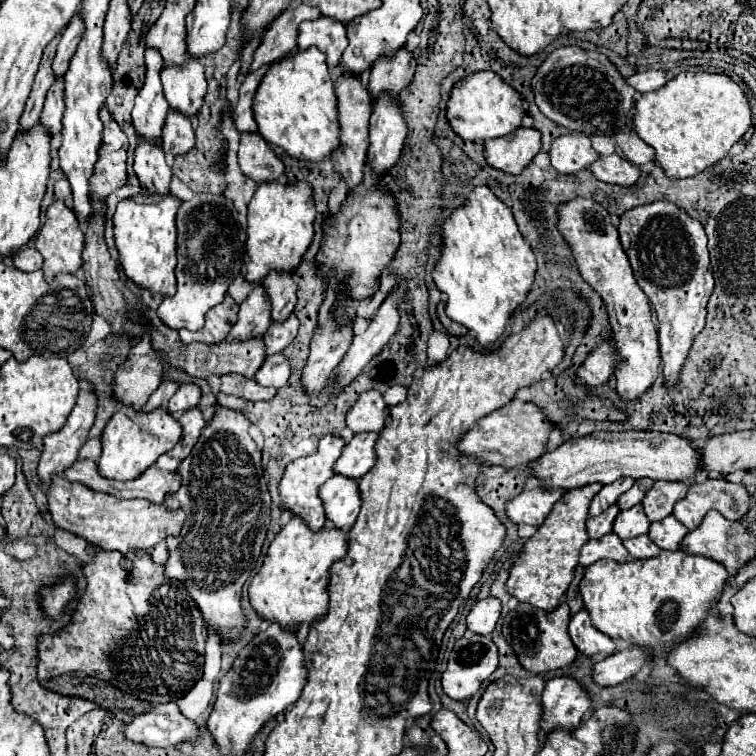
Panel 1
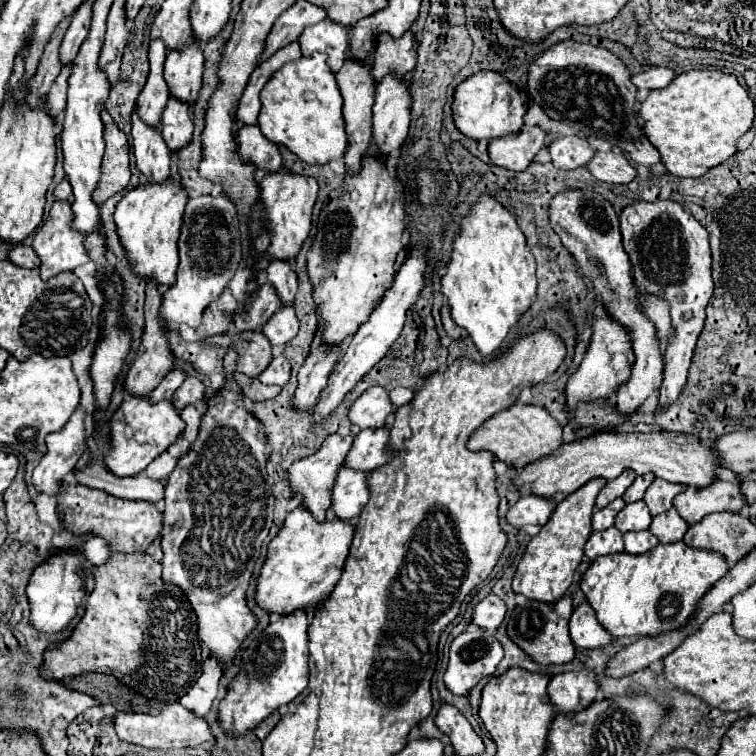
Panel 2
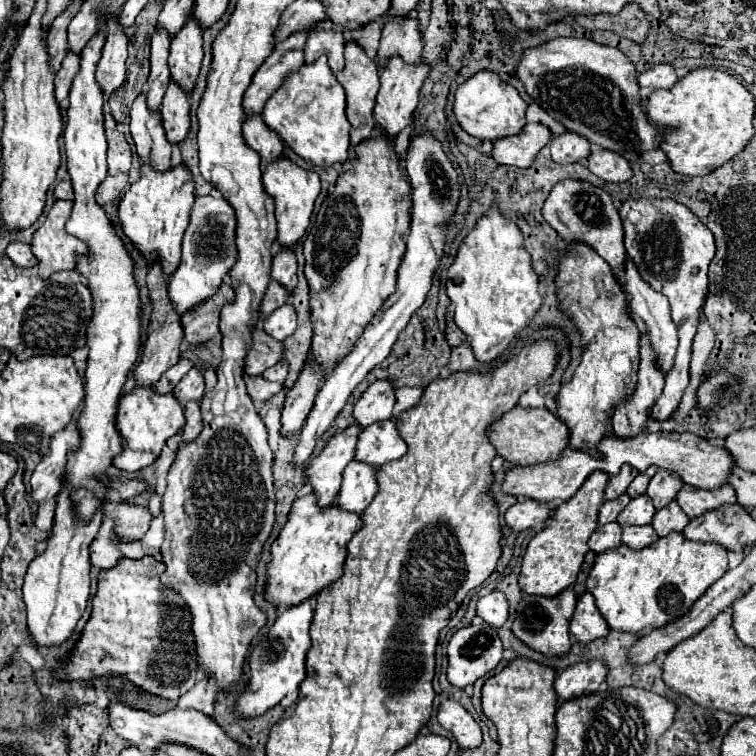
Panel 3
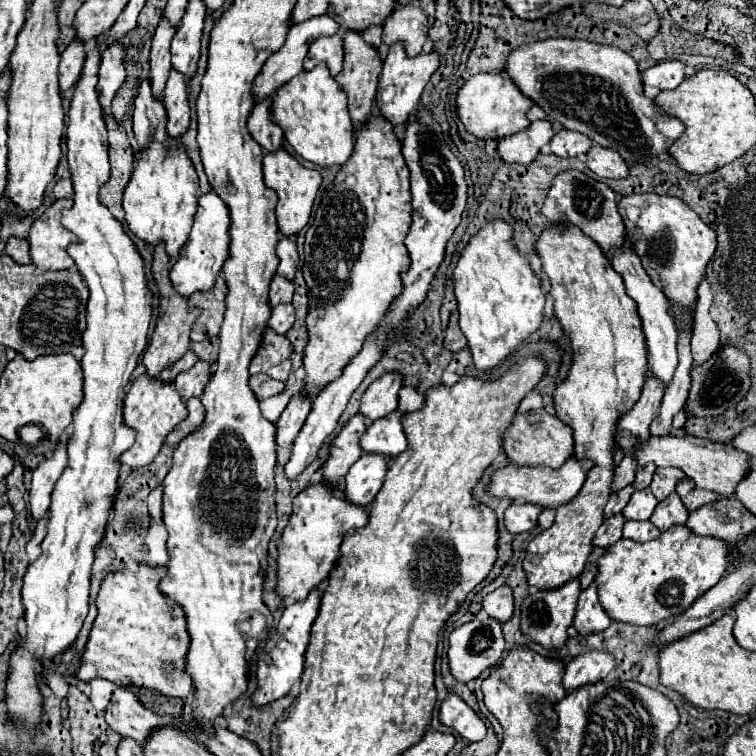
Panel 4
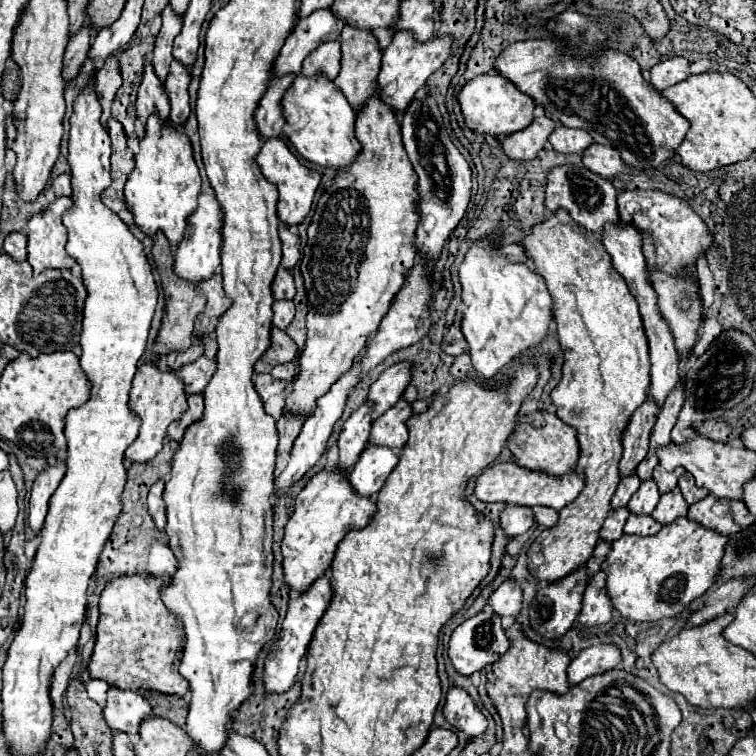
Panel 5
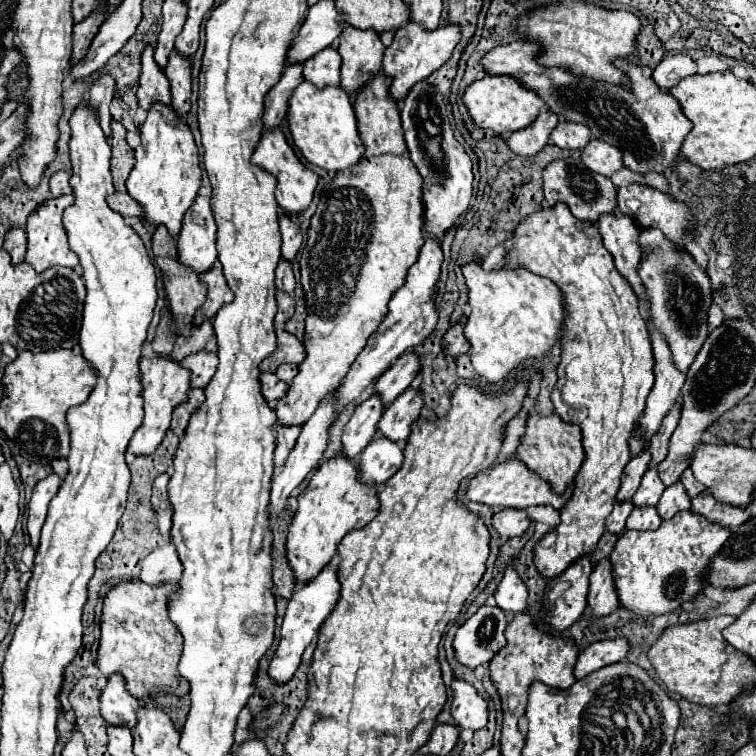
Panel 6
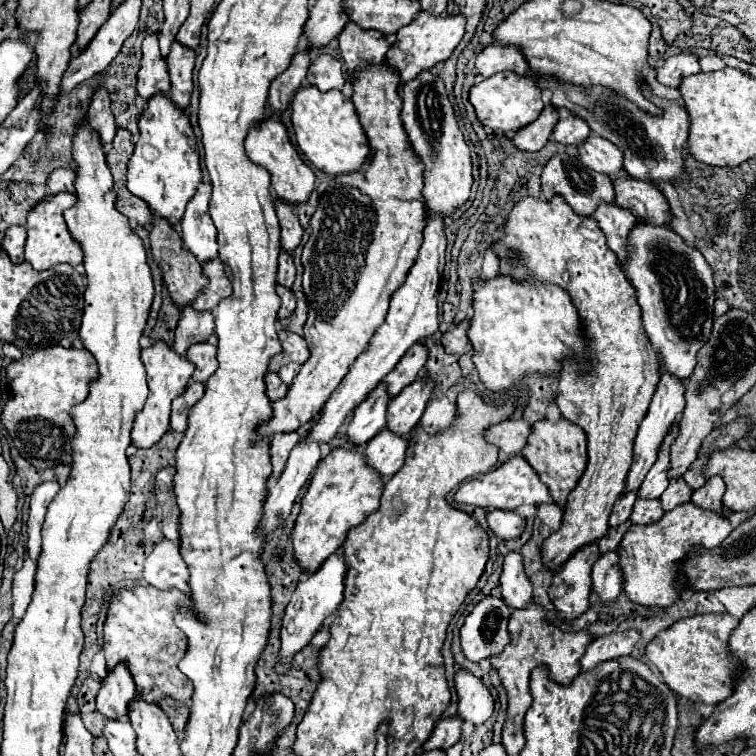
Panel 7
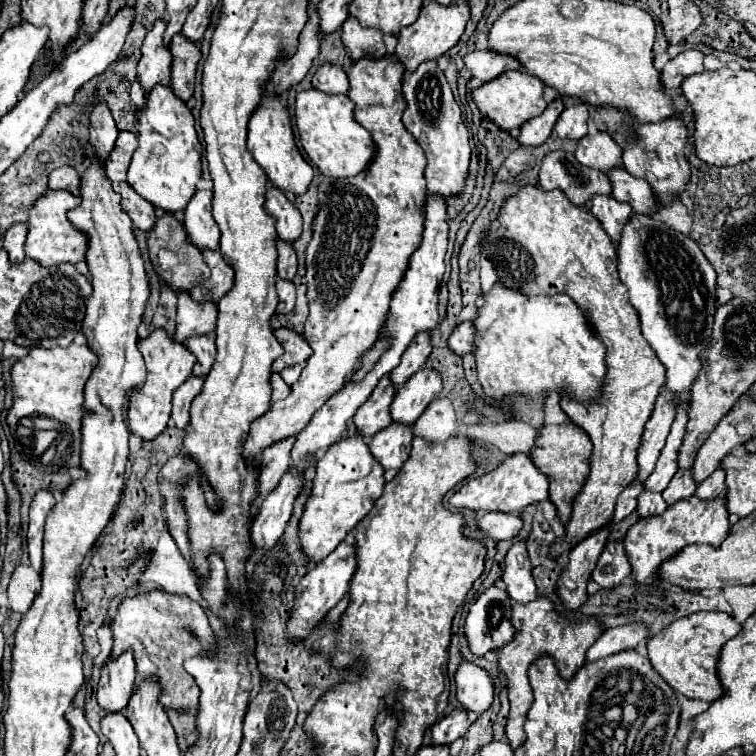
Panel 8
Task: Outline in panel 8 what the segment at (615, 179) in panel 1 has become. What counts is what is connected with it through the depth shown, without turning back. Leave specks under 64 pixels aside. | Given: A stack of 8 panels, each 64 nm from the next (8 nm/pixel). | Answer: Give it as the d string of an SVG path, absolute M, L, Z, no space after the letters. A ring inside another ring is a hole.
M606 132L588 134L582 140L578 140L576 160L588 168L608 172L620 166L620 158L622 148L618 148L618 144Z

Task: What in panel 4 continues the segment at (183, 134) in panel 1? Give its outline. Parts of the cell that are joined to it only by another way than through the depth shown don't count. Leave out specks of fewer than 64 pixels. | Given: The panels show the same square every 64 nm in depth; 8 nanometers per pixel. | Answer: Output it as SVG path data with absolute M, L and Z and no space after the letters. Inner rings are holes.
M170 72L170 78L166 82L162 104L166 108L168 116L168 136L180 138L190 124L190 106L188 106L188 92L186 92L186 80L178 76L178 72Z

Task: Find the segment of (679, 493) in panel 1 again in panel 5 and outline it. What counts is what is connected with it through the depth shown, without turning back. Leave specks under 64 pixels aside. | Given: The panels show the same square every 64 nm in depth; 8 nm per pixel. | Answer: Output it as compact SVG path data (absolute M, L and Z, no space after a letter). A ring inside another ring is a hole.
M656 466L656 468L654 468L654 482L656 482L660 494L670 492L670 490L676 486L678 478L680 478L684 472L686 472L684 468L676 468L676 470L672 470L672 472L666 472L662 466Z

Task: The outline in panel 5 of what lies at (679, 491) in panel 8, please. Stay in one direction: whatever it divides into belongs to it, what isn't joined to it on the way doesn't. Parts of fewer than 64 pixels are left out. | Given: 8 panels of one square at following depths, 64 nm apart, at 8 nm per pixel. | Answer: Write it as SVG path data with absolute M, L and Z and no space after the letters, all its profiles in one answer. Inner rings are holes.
M674 488L660 498L658 506L652 512L652 518L662 526L666 526L666 524L672 524L676 518L686 516L686 512L688 512L688 504L686 500L682 500L682 494L678 492L678 488Z

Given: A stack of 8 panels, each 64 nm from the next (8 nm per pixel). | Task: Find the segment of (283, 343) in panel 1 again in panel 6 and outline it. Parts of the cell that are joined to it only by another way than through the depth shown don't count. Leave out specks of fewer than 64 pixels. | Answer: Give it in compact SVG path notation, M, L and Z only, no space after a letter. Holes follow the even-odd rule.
M278 292L276 302L278 302L278 312L276 312L274 324L276 324L276 328L284 328L284 324L286 324L286 322L292 318L292 314L294 314L294 298L292 298L292 296L286 296L284 292Z

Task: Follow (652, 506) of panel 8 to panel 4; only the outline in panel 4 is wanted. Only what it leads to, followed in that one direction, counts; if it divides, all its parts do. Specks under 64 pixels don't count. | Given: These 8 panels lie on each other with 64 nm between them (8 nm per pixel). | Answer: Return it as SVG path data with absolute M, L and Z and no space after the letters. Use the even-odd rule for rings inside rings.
M650 520L646 522L626 522L624 524L624 538L634 540L638 544L656 540L660 536L660 532L654 528L654 524Z

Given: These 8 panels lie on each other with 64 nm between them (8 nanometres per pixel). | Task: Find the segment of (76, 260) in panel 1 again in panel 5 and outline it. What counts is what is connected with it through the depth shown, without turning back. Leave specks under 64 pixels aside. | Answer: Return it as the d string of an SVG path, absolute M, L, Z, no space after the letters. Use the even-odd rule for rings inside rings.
M62 174L52 182L52 188L56 192L56 196L72 196L72 188L70 188L70 176ZM72 198L54 200L44 212L34 214L26 226L28 230L28 262L34 274L46 268L72 268L74 258L64 250L68 232L62 224L62 214L72 206Z

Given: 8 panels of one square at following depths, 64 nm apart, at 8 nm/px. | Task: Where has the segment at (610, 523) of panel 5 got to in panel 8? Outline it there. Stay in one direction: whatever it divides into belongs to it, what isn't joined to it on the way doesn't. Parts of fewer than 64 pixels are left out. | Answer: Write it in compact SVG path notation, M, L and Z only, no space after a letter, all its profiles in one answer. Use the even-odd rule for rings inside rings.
M630 484L616 500L616 510L614 510L614 518L612 522L620 522L624 520L628 514L632 514L636 510L636 498L642 492L642 484Z

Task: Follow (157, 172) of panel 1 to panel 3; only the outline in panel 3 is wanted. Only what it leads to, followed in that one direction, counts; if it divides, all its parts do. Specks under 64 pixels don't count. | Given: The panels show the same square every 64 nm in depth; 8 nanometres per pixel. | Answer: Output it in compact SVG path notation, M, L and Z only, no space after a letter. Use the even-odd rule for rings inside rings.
M140 94L130 110L130 134L140 162L152 166L156 172L170 168L172 146L164 136L160 112L146 112L146 96Z

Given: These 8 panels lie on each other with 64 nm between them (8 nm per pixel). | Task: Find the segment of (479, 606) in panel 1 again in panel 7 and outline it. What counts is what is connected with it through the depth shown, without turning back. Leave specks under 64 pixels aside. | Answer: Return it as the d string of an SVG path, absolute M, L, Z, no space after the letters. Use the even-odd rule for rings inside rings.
M508 552L502 568L504 572L500 576L500 598L514 610L526 608L532 602L532 592L530 582L522 572L522 556L518 556L518 552Z

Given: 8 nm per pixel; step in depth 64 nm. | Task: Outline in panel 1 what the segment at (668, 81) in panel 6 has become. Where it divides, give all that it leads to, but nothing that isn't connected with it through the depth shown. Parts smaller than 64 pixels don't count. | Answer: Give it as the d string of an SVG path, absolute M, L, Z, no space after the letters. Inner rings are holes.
M646 70L646 72L636 72L626 78L626 84L632 86L638 92L652 92L658 90L666 84L666 74L662 70Z

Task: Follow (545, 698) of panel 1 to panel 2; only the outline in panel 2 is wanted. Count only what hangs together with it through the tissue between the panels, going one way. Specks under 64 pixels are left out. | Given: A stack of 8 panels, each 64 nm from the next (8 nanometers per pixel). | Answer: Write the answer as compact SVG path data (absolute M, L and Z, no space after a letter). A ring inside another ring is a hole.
M588 668L552 676L546 692L550 696L550 704L554 706L554 714L566 716L576 714L598 700L598 686Z

